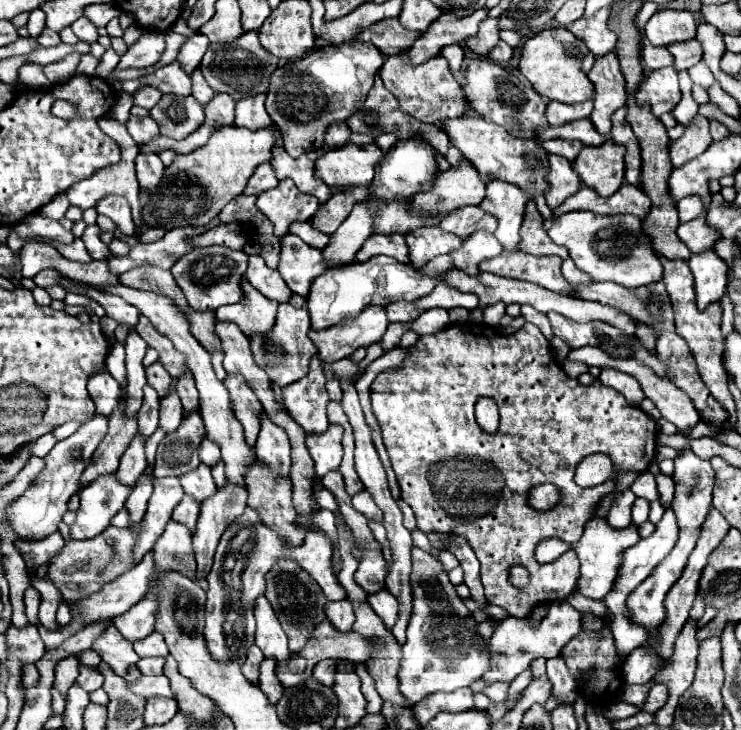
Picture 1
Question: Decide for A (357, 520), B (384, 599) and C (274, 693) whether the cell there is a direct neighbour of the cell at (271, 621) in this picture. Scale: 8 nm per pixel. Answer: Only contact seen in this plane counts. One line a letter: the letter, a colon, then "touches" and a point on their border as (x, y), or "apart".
A: apart
B: apart
C: touches (272, 659)

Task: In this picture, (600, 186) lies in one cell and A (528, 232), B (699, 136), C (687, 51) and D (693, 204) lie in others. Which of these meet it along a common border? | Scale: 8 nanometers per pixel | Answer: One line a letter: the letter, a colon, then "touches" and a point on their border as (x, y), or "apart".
A: apart
B: apart
C: apart
D: apart

